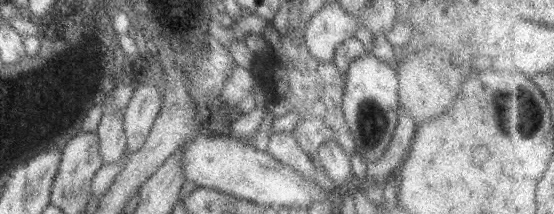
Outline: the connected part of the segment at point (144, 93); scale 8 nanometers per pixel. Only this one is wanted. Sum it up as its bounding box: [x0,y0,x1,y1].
[121,83,161,152]

